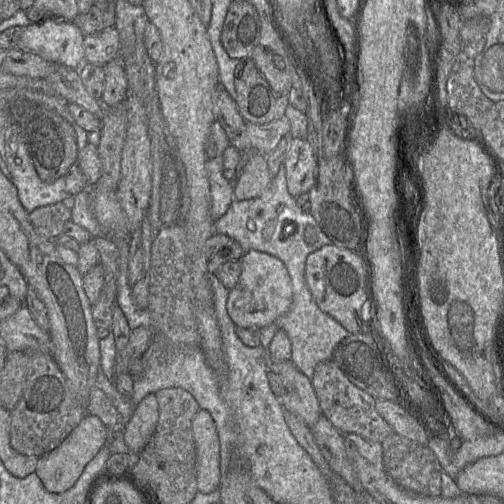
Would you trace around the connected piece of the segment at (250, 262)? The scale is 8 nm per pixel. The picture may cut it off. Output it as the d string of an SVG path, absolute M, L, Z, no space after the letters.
M249 250L243 254L240 263L241 274L237 284L229 291L227 312L235 326L261 329L273 323L289 310L293 296L291 279L284 263L280 259L264 252Z

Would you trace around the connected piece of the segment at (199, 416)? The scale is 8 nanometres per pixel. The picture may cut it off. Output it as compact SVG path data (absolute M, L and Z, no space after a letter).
M199 409L192 422L196 448L196 479L199 492L209 494L220 486L220 441L213 417Z

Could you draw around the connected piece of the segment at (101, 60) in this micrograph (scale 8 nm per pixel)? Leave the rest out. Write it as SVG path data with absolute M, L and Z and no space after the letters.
M115 27L85 36L83 40L85 63L105 66L120 58L120 38Z

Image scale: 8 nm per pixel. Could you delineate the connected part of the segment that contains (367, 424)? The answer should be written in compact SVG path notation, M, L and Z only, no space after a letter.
M333 360L316 366L311 383L322 414L342 434L355 433L368 441L382 443L394 433L391 426L376 410L376 399L350 382Z

